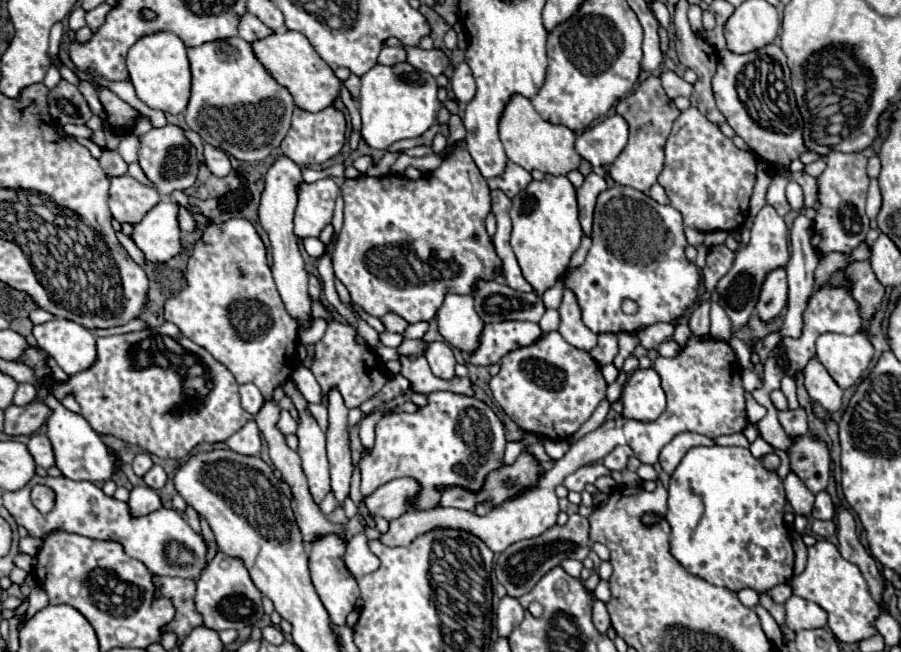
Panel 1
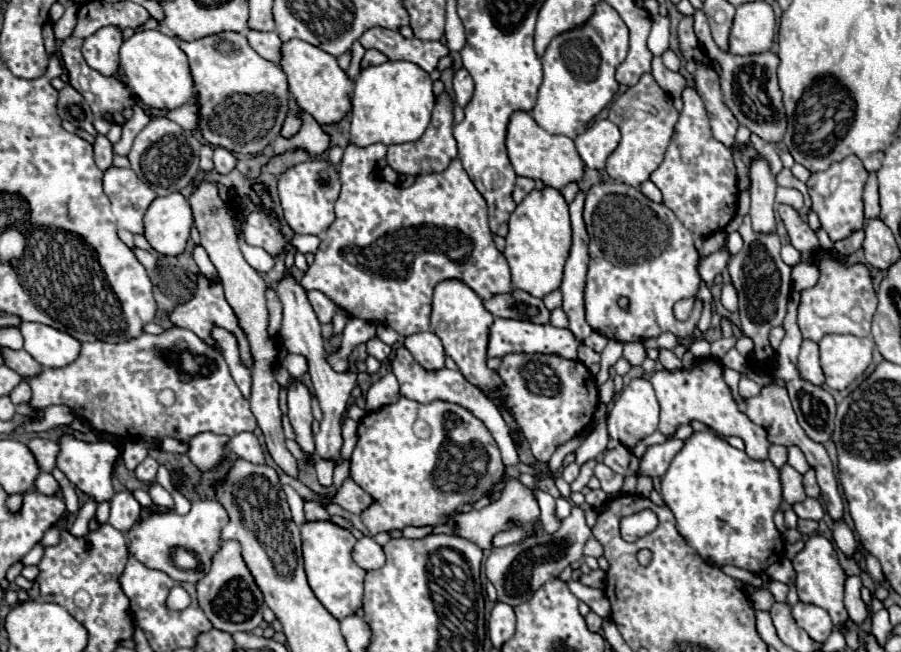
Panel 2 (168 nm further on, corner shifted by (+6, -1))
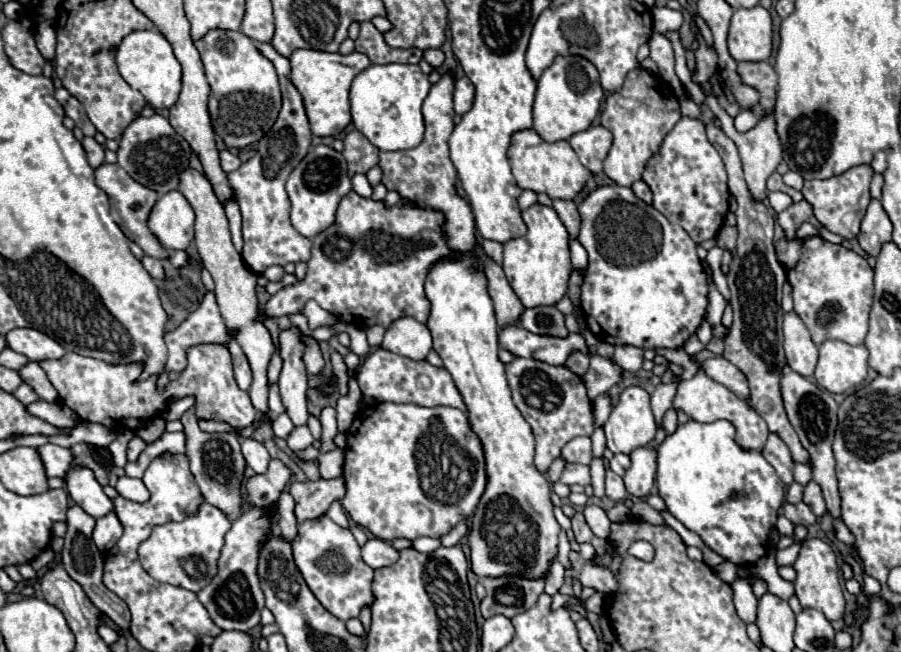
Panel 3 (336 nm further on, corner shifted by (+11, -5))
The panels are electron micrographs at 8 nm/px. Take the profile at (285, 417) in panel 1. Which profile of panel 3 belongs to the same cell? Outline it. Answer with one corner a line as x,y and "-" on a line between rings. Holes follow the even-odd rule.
298,426
298,428
294,428
294,430
290,432
290,436
286,438
286,444
288,444
294,452
308,448
312,442
314,442
314,438
312,438
308,426

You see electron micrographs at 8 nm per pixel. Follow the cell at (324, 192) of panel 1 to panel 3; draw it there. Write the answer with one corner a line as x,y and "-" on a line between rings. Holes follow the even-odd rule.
324,144
310,148
310,152
302,158
302,162
290,172
286,182
286,192
292,204
292,210
290,210
292,228
298,234
312,240
316,234
320,234
334,222
334,212
338,208
338,202
350,190
352,190
352,182
346,170
344,156

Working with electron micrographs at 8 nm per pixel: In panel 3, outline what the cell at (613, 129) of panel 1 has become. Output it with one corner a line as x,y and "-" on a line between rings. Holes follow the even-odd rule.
590,126
584,132
578,132
570,140
572,150
578,154
580,162
592,172
602,172
602,162
612,146
612,132
604,126

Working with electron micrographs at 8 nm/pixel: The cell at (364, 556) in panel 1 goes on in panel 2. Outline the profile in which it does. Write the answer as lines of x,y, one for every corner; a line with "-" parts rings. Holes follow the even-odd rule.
363,536
355,544
353,560
365,570
377,570
385,564
385,552
371,536

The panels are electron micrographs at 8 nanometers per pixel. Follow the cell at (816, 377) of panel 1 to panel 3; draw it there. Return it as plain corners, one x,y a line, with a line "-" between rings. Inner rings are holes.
794,314
784,316
784,350
788,358
788,366
800,376
810,378
816,368
818,348
810,338
804,322

